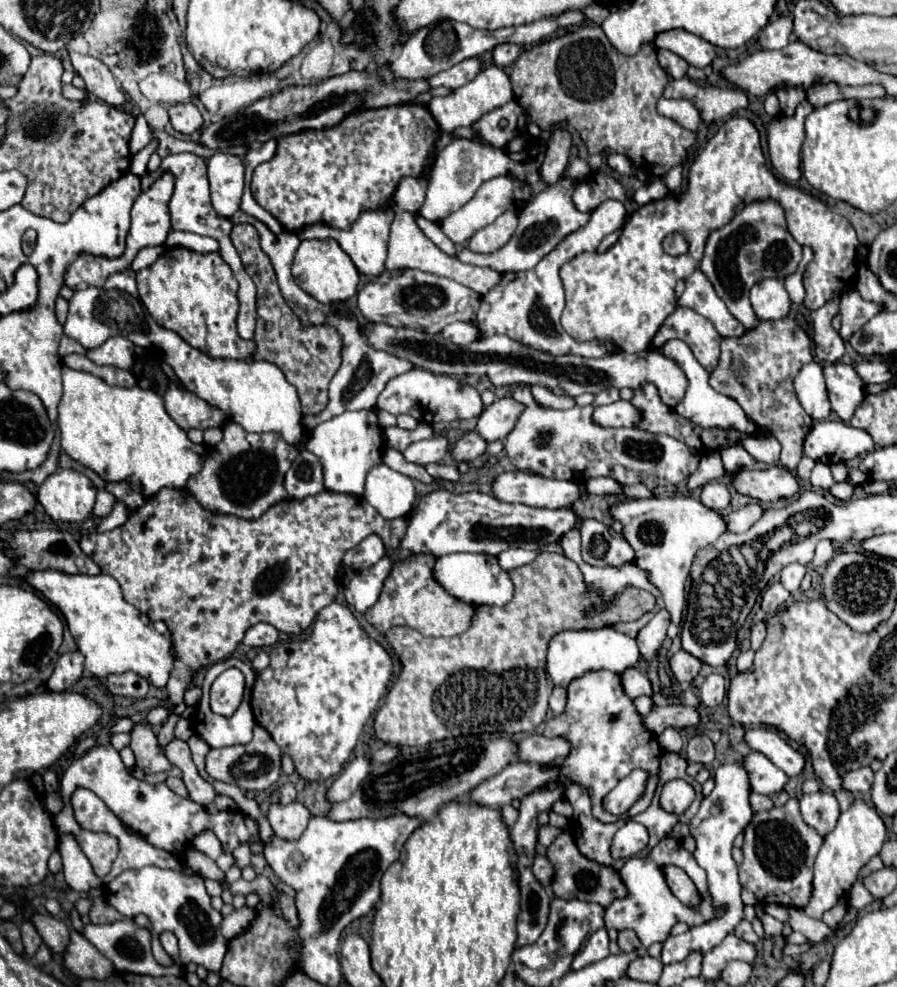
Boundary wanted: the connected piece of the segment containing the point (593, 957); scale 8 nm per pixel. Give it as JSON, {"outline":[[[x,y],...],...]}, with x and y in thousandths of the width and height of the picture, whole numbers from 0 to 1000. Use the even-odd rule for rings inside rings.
{"outline":[[[670,940],[663,946],[659,946],[654,956],[648,960],[648,965],[643,965],[637,981],[648,983],[648,981],[652,981],[661,975],[668,975],[668,973],[677,971],[677,969],[679,969],[679,950],[677,950],[677,942]]]}

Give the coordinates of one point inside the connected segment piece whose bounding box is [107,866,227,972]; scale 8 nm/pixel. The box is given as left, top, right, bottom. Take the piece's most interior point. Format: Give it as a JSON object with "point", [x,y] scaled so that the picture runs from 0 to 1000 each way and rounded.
{"point":[192,912]}

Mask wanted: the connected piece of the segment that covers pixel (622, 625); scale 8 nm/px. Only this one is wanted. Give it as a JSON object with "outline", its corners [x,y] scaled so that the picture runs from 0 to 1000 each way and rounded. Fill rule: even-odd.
{"outline":[[[728,618],[728,620],[721,620],[712,630],[690,630],[690,632],[688,632],[688,634],[690,634],[688,638],[695,640],[695,642],[699,642],[699,644],[706,644],[706,646],[708,646],[708,642],[710,642],[710,640],[726,628],[728,622],[730,622],[730,618]]]}

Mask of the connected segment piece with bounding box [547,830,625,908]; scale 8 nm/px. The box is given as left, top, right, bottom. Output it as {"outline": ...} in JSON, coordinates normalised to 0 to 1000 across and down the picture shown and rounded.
{"outline":[[[628,841],[628,845],[621,847],[619,853],[612,857],[610,869],[619,877],[619,892],[614,896],[616,906],[625,908],[628,912],[643,910],[643,912],[666,914],[666,916],[670,916],[670,918],[677,920],[683,912],[697,908],[697,896],[692,894],[690,886],[683,879],[679,879],[679,877],[666,875],[663,871],[657,871],[657,869],[648,867],[648,863],[643,861],[643,857],[639,853],[639,847],[632,841]]]}

